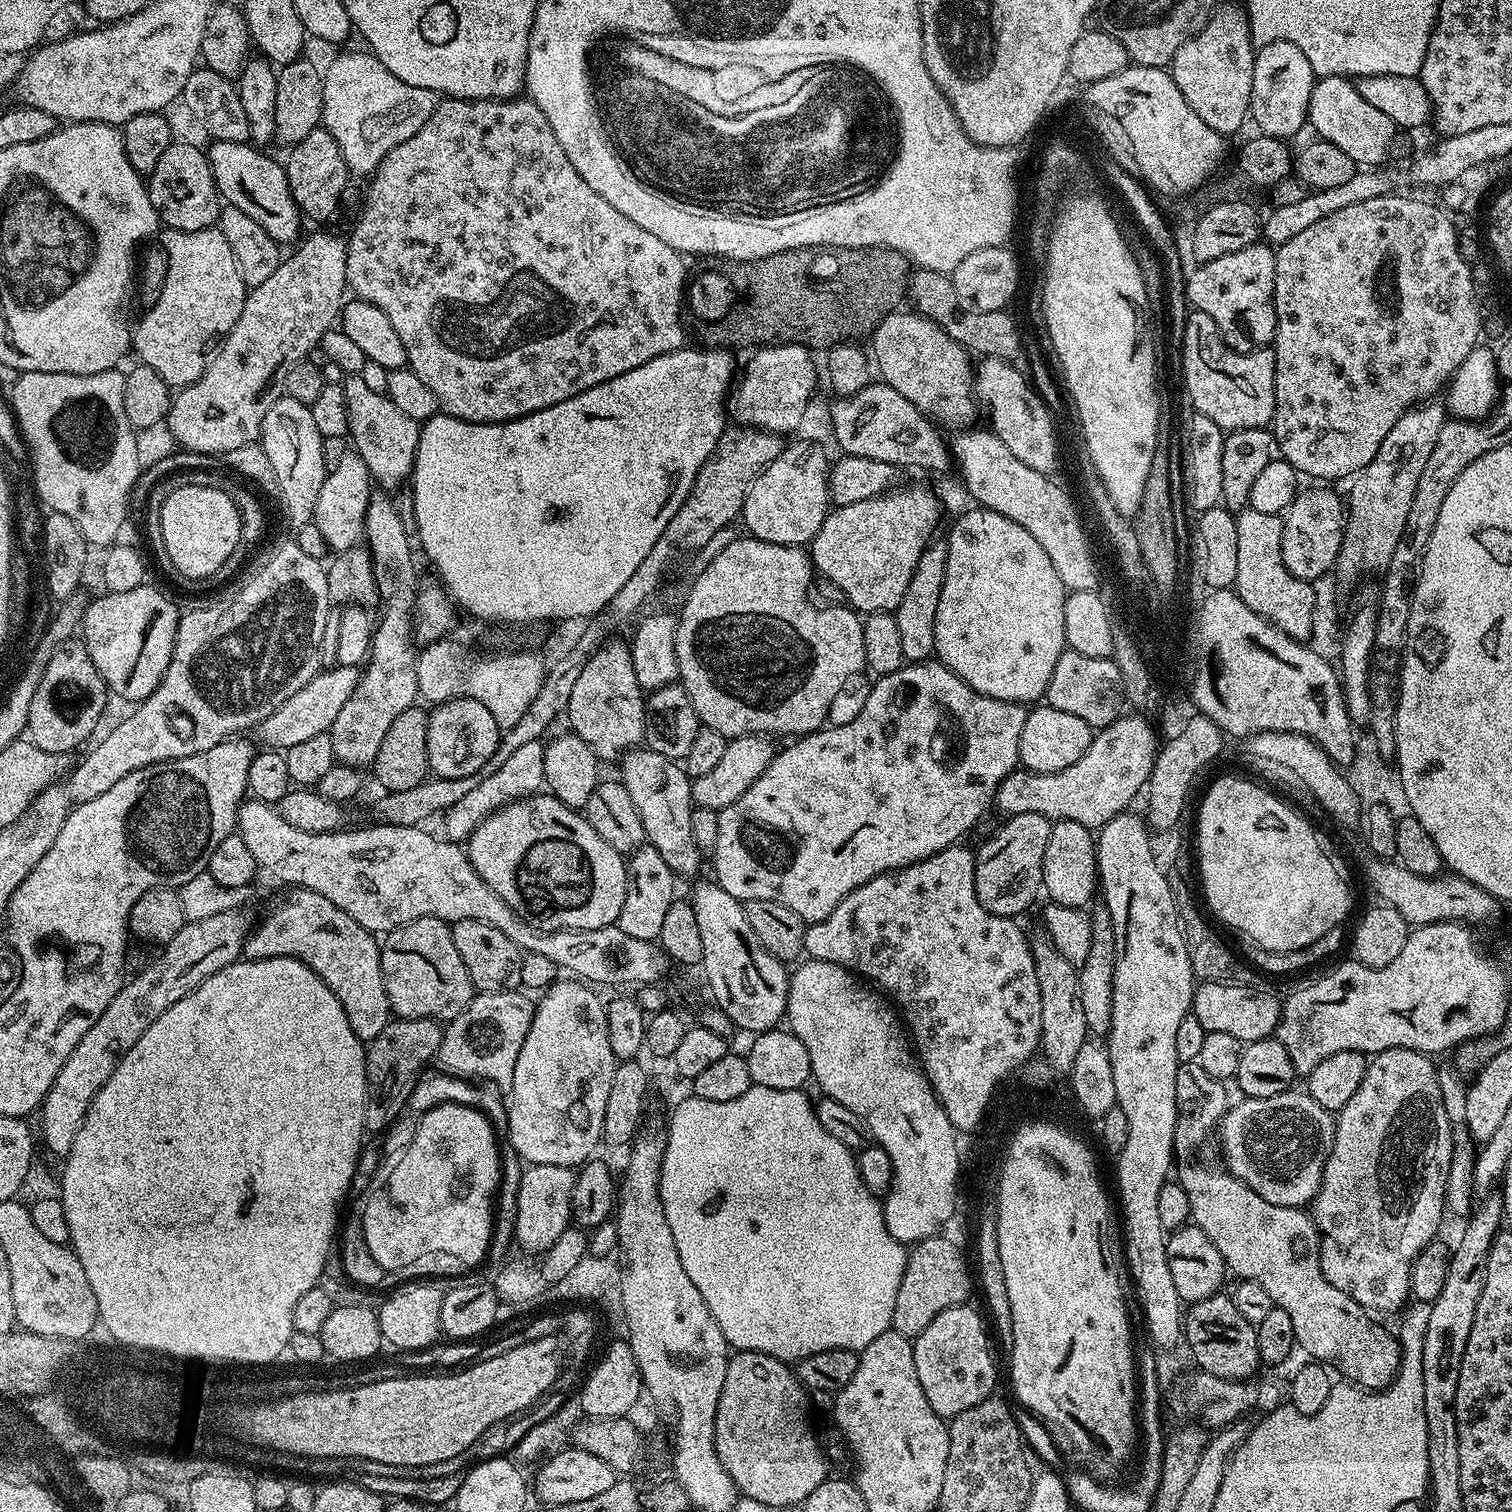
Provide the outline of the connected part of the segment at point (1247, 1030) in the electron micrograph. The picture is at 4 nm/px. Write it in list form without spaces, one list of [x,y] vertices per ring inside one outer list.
[[[1205,980],[1195,985],[1192,993],[1191,1015],[1202,1022],[1202,1026],[1207,1032],[1214,1034],[1231,1034],[1233,1038],[1238,1038],[1241,1044],[1253,1044],[1255,1040],[1267,1040],[1273,1035],[1280,1021],[1281,997],[1275,996],[1272,992],[1255,992],[1252,988],[1243,988],[1240,984],[1232,984],[1222,980]]]

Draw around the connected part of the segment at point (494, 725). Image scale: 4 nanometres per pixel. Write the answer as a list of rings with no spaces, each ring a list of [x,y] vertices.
[[[468,694],[457,696],[460,696],[457,700],[448,700],[428,712],[428,767],[442,779],[462,778],[481,769],[486,760],[494,754],[502,733],[498,722],[494,722],[494,714],[490,714],[490,710],[482,706],[482,702],[473,700]]]

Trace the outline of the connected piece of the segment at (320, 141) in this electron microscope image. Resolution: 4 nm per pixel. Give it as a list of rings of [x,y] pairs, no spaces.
[[[319,128],[311,131],[301,142],[294,144],[289,152],[284,165],[291,196],[307,219],[328,219],[335,212],[346,188],[346,182],[350,180],[350,173],[338,144],[328,131]]]

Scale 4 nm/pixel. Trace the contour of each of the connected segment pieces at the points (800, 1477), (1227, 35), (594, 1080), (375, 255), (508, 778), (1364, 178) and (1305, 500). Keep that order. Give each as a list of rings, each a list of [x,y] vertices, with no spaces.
[[[737,1351],[729,1359],[726,1366],[726,1382],[722,1382],[722,1394],[718,1398],[716,1417],[714,1418],[714,1446],[718,1454],[718,1462],[722,1462],[726,1474],[730,1474],[730,1478],[734,1482],[736,1491],[740,1496],[749,1496],[754,1498],[754,1502],[762,1502],[773,1510],[780,1510],[780,1508],[790,1507],[791,1504],[796,1504],[796,1506],[803,1505],[806,1497],[814,1494],[814,1490],[818,1490],[818,1486],[822,1486],[822,1482],[829,1479],[828,1460],[824,1457],[824,1452],[820,1449],[819,1442],[816,1441],[816,1432],[812,1429],[812,1424],[808,1421],[807,1414],[804,1413],[804,1396],[806,1397],[805,1389],[800,1381],[797,1380],[795,1371],[785,1361],[773,1356],[767,1356],[761,1352],[741,1351]]]
[[[1228,4],[1225,8],[1224,5],[1217,7],[1203,30],[1180,47],[1178,54],[1174,54],[1170,71],[1178,90],[1182,90],[1182,98],[1190,102],[1190,110],[1210,130],[1228,138],[1249,119],[1255,61],[1248,13],[1243,7]]]
[[[560,978],[535,1005],[533,1021],[515,1063],[512,1088],[506,1092],[508,1140],[529,1165],[575,1169],[596,1152],[596,1147],[601,1147],[602,1118],[606,1118],[606,1098],[618,1061],[614,1050],[610,1050],[610,1034],[606,1034],[606,1004],[596,992],[595,987],[579,979]]]
[[[531,98],[520,99],[441,99],[434,114],[430,114],[430,122],[426,122],[414,138],[406,138],[406,142],[394,146],[394,150],[382,158],[367,181],[364,209],[352,233],[346,236],[347,287],[351,291],[353,288],[359,299],[378,306],[378,310],[390,318],[398,338],[404,340],[410,353],[412,372],[430,386],[437,405],[447,415],[469,420],[471,424],[501,424],[558,406],[558,402],[566,402],[566,398],[574,398],[574,394],[582,394],[610,378],[618,378],[650,362],[650,358],[676,352],[686,344],[686,324],[682,319],[682,301],[686,296],[685,257],[666,246],[662,238],[650,234],[650,230],[642,230],[642,226],[618,214],[602,194],[590,190],[582,174],[570,166],[570,158],[566,158],[566,150],[562,150],[558,138],[554,138],[546,114],[538,110]]]
[[[540,740],[521,746],[490,778],[486,778],[480,786],[475,787],[466,798],[443,813],[443,835],[453,842],[467,841],[472,831],[479,826],[492,812],[514,800],[523,800],[535,796],[545,787],[544,782],[544,749]]]
[[[1368,166],[1358,170],[1342,186],[1334,186],[1330,190],[1321,192],[1313,191],[1301,201],[1291,203],[1288,206],[1278,206],[1271,209],[1269,216],[1265,215],[1262,220],[1262,236],[1269,245],[1279,246],[1290,242],[1290,238],[1302,234],[1302,230],[1314,226],[1318,218],[1326,218],[1326,214],[1334,214],[1334,210],[1342,210],[1342,206],[1354,206],[1354,202],[1367,202],[1370,198],[1379,196],[1391,196],[1397,191],[1400,184],[1400,176],[1391,172],[1388,166]]]
[[[1312,486],[1297,491],[1288,511],[1283,513],[1284,533],[1282,534],[1282,562],[1294,578],[1316,582],[1319,576],[1331,573],[1342,546],[1346,523],[1346,504],[1328,486]]]

